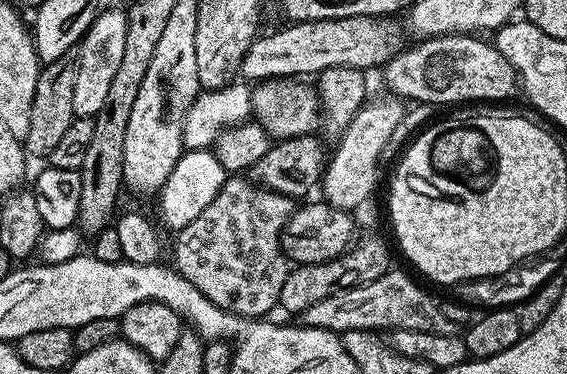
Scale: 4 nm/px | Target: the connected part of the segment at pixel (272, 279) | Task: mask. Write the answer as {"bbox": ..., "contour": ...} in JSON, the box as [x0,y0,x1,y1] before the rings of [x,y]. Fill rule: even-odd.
{"bbox":[173,175,295,319],"contour":[[[242,175],[227,176],[220,193],[200,212],[192,223],[177,230],[174,241],[173,268],[177,270],[196,291],[200,291],[216,307],[241,317],[262,319],[270,308],[275,308],[280,299],[280,287],[288,272],[288,262],[282,250],[282,229],[294,213],[295,202],[283,193],[274,193],[263,189]]]}

